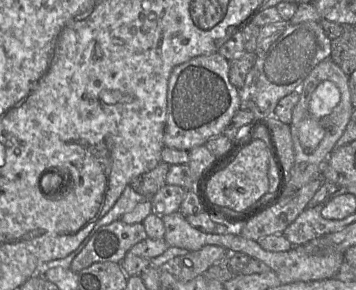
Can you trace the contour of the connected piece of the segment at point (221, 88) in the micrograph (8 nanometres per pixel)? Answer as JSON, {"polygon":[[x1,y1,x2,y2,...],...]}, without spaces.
{"polygon":[[218,52,194,57,175,66,167,91,164,146,190,151,223,133,240,109,239,89,229,79,229,61]]}

